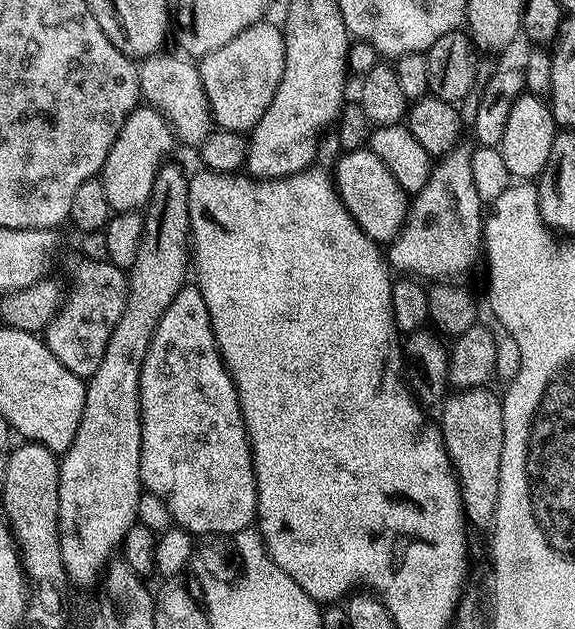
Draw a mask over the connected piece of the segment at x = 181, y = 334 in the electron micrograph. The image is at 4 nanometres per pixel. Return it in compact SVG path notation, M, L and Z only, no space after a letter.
M197 284L183 285L176 299L168 303L168 311L164 311L144 355L138 402L142 412L142 488L164 499L173 524L190 535L233 535L251 528L256 521L258 492L254 486L250 442L246 440L246 424L242 421L242 408L234 392L234 383L218 354L204 295L200 295Z

